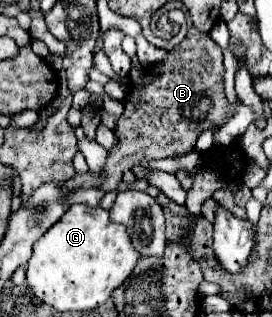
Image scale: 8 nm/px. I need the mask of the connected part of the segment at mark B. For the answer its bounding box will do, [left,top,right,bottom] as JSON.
[63,21,229,191]

